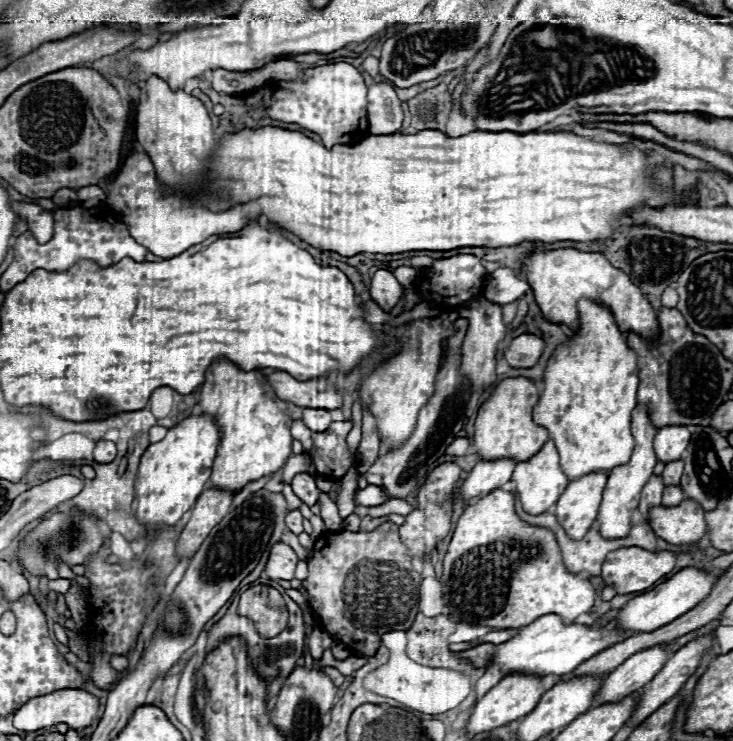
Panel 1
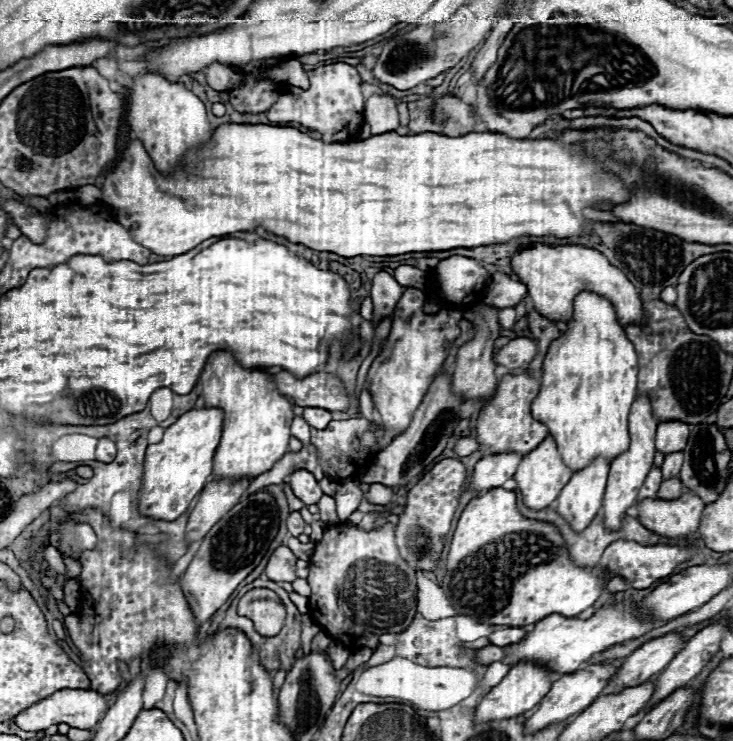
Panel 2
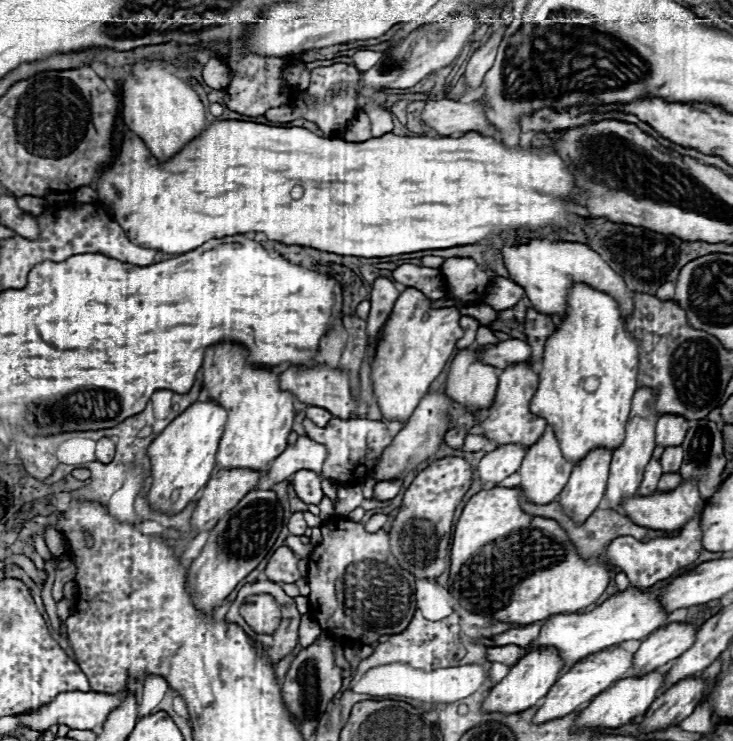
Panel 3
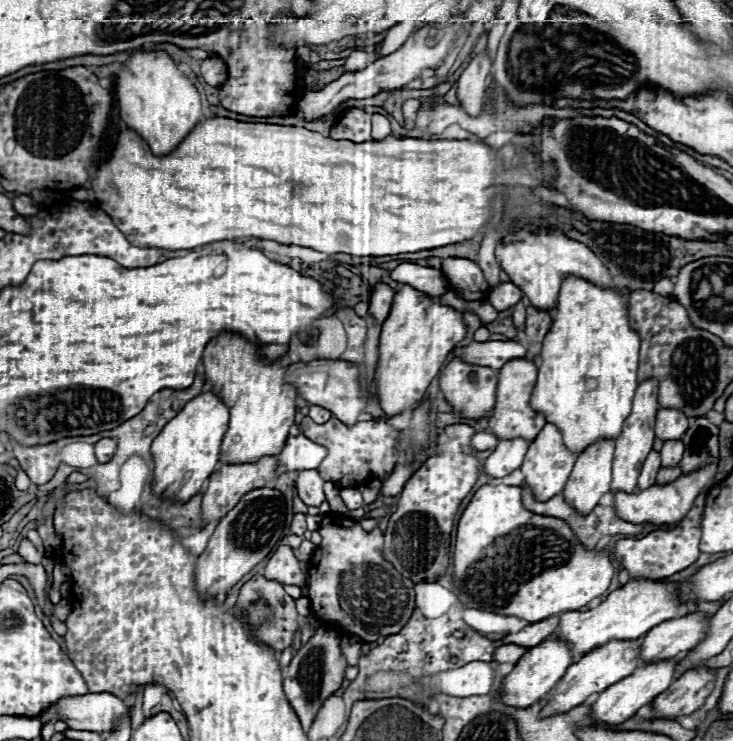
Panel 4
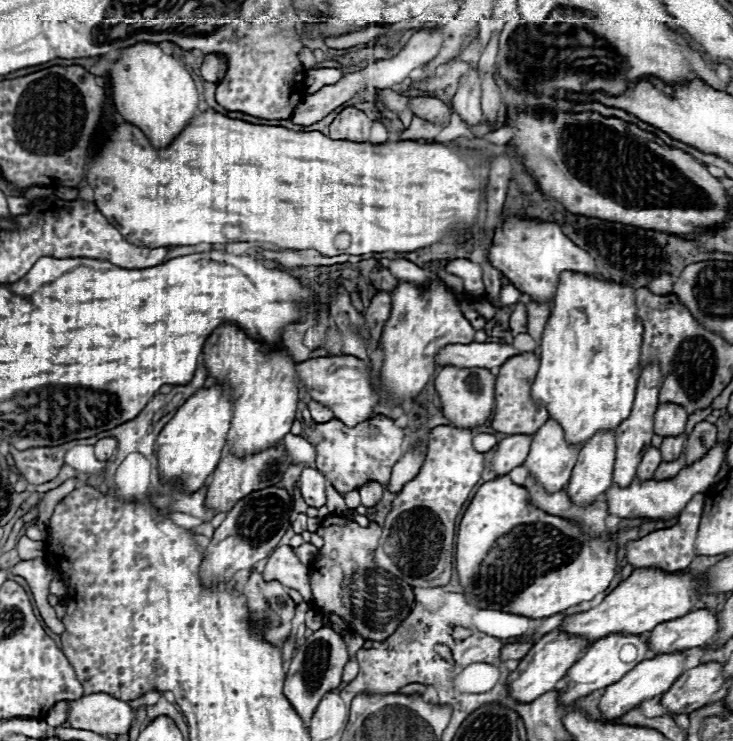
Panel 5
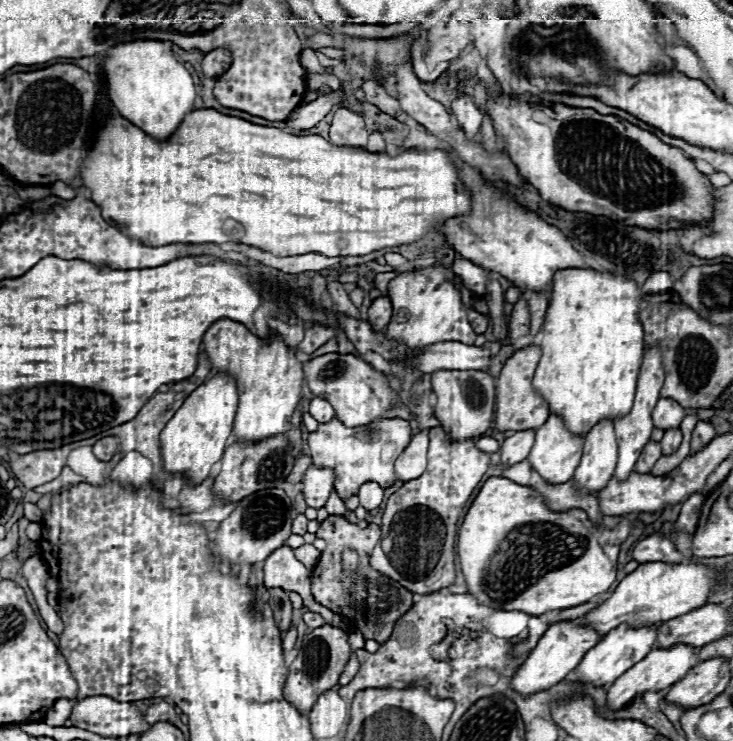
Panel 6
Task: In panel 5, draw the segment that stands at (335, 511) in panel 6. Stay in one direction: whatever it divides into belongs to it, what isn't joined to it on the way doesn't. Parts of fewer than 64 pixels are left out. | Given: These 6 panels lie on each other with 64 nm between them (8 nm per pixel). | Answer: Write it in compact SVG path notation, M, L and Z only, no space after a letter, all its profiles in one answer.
M328 484L328 486L326 486L326 496L328 496L326 506L328 506L330 514L342 516L344 512L348 512L348 508L346 508L346 504L344 504L344 498L342 498L342 496L336 492L336 488L334 488L332 484Z

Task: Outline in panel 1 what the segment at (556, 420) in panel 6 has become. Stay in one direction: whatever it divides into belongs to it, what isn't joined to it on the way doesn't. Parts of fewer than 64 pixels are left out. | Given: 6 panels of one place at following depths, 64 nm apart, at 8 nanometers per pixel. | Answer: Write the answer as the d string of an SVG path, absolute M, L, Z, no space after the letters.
M548 440L544 448L532 456L532 460L516 464L512 482L516 484L516 496L520 498L524 510L538 516L558 502L570 480L560 468L558 452L552 440Z

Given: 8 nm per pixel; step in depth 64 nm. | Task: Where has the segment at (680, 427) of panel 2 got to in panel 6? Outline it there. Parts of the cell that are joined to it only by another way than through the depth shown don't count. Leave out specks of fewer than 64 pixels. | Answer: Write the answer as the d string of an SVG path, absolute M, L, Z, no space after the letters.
M666 398L658 400L652 412L654 426L660 430L678 430L682 424L682 418L684 418L684 408L678 402L666 400Z

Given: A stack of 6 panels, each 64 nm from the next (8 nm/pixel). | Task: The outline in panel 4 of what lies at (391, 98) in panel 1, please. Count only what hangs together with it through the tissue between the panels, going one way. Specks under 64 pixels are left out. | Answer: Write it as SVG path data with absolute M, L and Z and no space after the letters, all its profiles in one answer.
M372 114L372 138L382 140L392 132L390 120L384 114Z

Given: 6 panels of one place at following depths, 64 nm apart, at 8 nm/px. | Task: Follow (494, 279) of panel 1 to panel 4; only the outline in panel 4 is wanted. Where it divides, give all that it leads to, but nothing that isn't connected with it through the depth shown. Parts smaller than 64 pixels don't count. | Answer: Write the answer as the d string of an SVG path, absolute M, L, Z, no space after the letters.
M500 282L494 290L488 292L488 302L500 312L500 310L508 310L514 304L518 304L522 296L524 296L524 292L518 286L514 286L512 282Z

